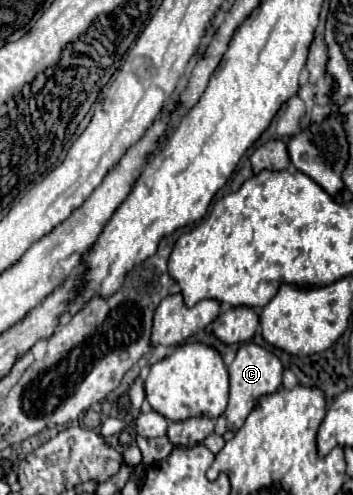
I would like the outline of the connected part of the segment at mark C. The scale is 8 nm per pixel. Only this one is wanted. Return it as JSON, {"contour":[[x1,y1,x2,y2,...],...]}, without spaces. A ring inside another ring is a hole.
{"contour":[[242,344,236,352,234,362,228,366,230,374,230,402,224,412,228,430,238,430,244,424,244,418,256,408,256,402,264,394,274,394,282,386,282,362,270,352,256,344]]}

